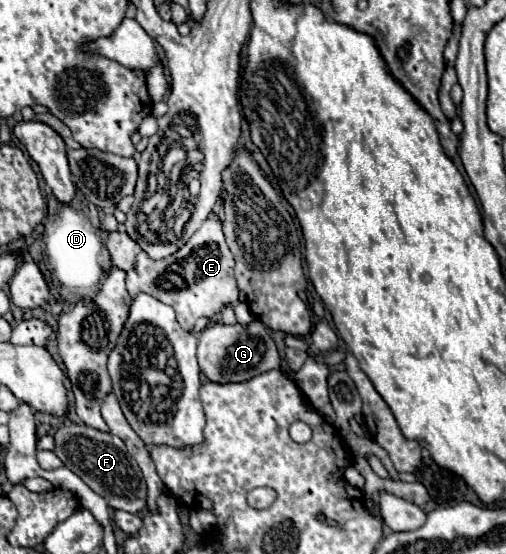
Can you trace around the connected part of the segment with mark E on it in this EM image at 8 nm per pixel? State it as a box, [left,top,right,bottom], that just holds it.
[126,217,238,331]

